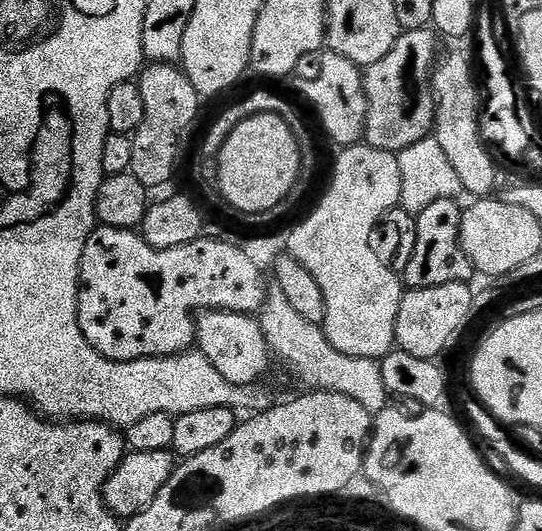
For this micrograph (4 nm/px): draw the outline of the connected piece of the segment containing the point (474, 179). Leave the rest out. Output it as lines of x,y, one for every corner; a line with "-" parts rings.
454,52
451,56
445,56
443,55
437,61
432,81
432,87
436,93
432,136
440,142
448,163
453,166
456,175
460,177
463,193
471,192
471,197
486,198
498,187
496,160
492,152
490,156
489,150
482,145
480,102
478,106
478,92
474,89
474,76
470,73
469,62
460,53

